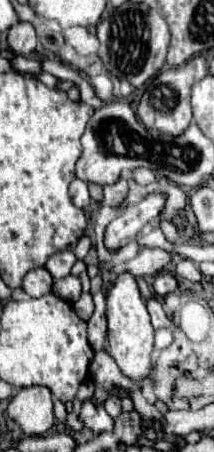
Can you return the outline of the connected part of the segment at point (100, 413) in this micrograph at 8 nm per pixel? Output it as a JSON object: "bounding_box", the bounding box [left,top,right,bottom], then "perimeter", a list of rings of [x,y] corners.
{"bounding_box":[80,399,114,433],"perimeter":[[[90,399],[82,401],[82,409],[80,409],[80,421],[92,429],[94,433],[102,433],[102,431],[112,431],[114,427],[114,419],[104,411],[102,405],[94,405]]]}

